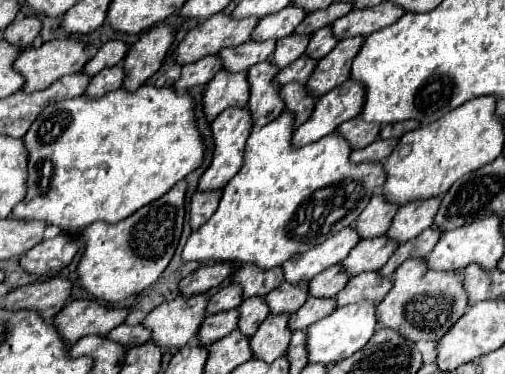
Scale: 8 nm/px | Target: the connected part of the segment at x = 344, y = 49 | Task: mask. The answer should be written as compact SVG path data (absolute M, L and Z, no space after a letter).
M362 36L340 40L338 46L318 62L314 76L310 76L310 80L306 82L308 92L314 96L322 96L336 88L338 84L344 84L350 76L354 54L362 48L362 44L364 44Z

